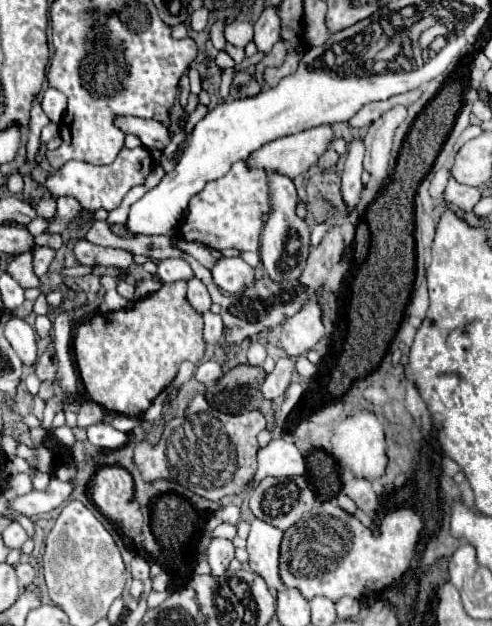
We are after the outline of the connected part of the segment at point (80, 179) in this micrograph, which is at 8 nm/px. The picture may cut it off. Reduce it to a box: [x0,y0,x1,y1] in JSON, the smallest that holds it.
[44,146,154,212]

